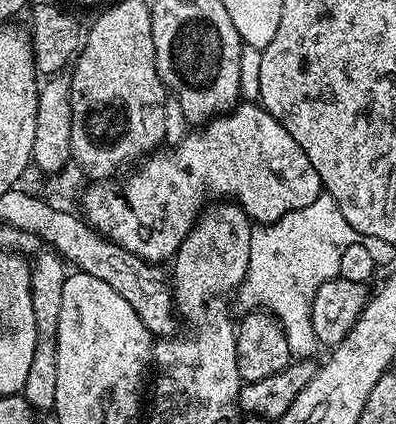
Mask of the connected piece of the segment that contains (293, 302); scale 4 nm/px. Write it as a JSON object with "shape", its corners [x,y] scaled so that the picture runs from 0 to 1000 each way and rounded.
{"shape":[[[823,458],[699,524],[636,535],[629,637],[598,682],[606,722],[614,731],[662,731],[697,745],[720,778],[737,842],[793,842],[811,814],[801,788],[790,788],[790,703],[801,703],[801,684],[821,665],[856,649],[864,594],[909,566],[907,547],[871,524],[861,486]]]}

